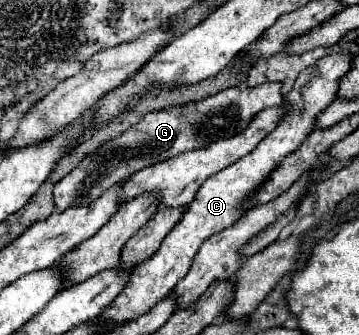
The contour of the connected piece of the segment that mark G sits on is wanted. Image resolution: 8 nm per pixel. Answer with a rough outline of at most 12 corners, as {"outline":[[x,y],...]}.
{"outline":[[280,83],[152,111],[80,161],[54,205],[246,129]]}

